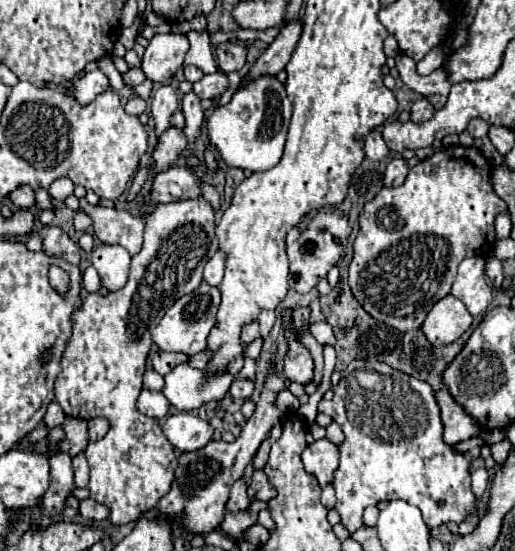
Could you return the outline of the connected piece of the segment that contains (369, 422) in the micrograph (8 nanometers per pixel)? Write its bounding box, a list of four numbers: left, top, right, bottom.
[318,360,476,534]

